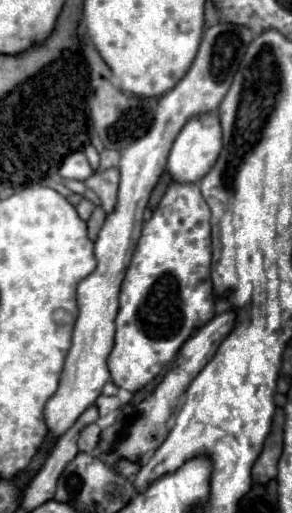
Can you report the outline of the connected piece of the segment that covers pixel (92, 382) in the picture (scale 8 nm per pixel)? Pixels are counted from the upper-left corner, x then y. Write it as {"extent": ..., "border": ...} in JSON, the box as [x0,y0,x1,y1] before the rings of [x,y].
{"extent":[44,23,254,437],"border":[[[216,23],[204,31],[198,55],[190,67],[190,71],[184,75],[184,79],[166,95],[158,99],[152,125],[148,131],[138,137],[132,145],[122,149],[120,159],[120,189],[118,189],[118,203],[114,211],[106,217],[98,239],[94,243],[94,257],[98,261],[98,267],[94,273],[90,273],[86,279],[78,283],[76,301],[78,301],[78,319],[74,323],[72,333],[72,347],[66,355],[66,365],[62,371],[62,379],[58,385],[58,391],[52,395],[52,399],[46,403],[44,417],[48,431],[56,437],[60,437],[64,431],[68,431],[76,419],[98,399],[102,393],[102,387],[106,381],[110,381],[108,375],[108,355],[114,347],[114,319],[118,311],[118,293],[120,285],[124,281],[128,263],[132,261],[132,253],[136,249],[136,243],[140,239],[142,223],[144,223],[144,209],[148,205],[150,193],[156,187],[166,157],[170,153],[170,147],[180,133],[180,129],[186,125],[188,119],[216,111],[222,103],[228,87],[232,85],[234,73],[238,71],[240,59],[244,57],[246,47],[254,39],[252,31],[244,25],[234,23]]]}

